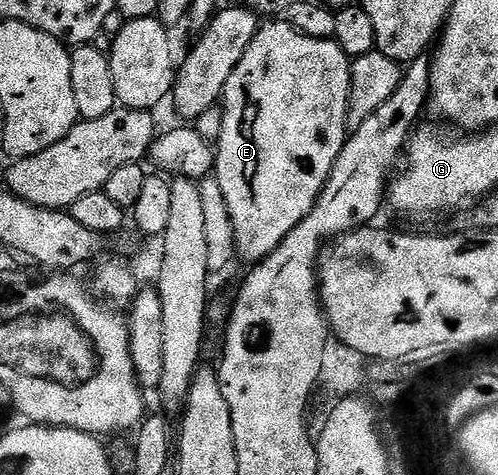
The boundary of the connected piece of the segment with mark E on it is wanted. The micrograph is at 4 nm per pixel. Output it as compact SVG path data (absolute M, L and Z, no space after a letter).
M266 21L261 24L252 37L244 57L240 57L240 65L232 69L232 77L228 77L228 85L224 89L220 106L224 113L224 129L222 136L218 138L216 144L216 158L214 160L214 170L216 177L220 181L220 189L224 193L224 201L228 201L228 213L232 217L232 229L234 230L234 249L239 260L243 259L246 265L259 263L316 205L328 177L332 173L332 165L336 165L336 157L340 157L340 149L346 144L348 138L348 128L346 118L348 117L348 97L350 96L350 56L340 49L340 45L333 39L317 39L308 37L300 33L289 23L289 21Z

